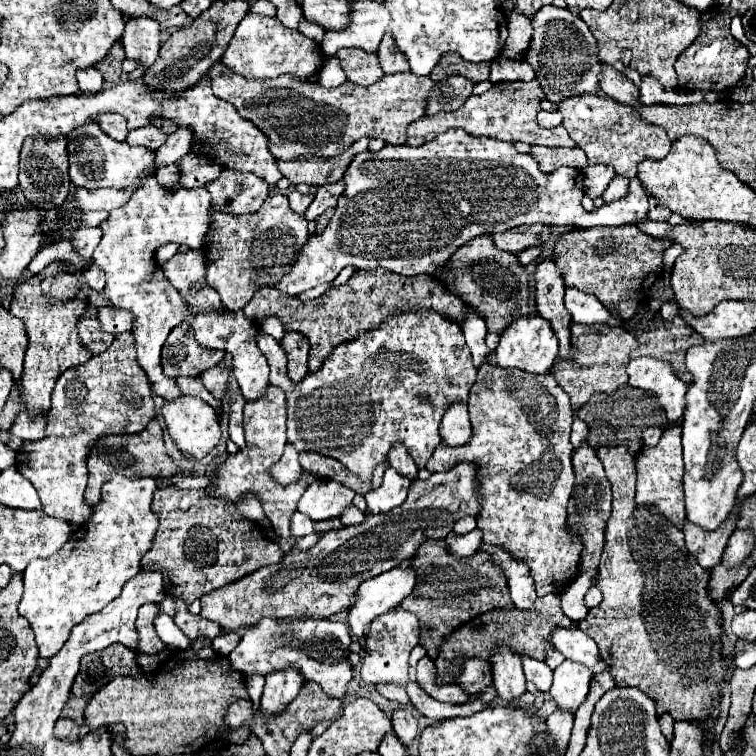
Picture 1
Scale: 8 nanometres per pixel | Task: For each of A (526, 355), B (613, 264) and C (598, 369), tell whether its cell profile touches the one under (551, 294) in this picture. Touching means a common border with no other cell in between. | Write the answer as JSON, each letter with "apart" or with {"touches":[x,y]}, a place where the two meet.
{"A":{"touches":[553,331]},"B":{"touches":[559,271]},"C":{"touches":[571,346]}}

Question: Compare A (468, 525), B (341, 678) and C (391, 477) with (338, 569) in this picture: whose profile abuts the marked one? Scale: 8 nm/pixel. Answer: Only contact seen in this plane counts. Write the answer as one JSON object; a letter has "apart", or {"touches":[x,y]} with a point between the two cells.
{"A":{"touches":[460,518]},"B":{"touches":[287,618]},"C":{"touches":[395,506]}}

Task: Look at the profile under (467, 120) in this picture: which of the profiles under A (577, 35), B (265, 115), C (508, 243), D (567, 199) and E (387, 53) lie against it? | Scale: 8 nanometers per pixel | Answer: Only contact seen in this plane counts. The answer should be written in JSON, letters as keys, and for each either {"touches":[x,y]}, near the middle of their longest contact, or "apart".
{"A":{"touches":[542,90]},"B":{"touches":[413,122]},"C":"apart","D":{"touches":[476,135]},"E":"apart"}

